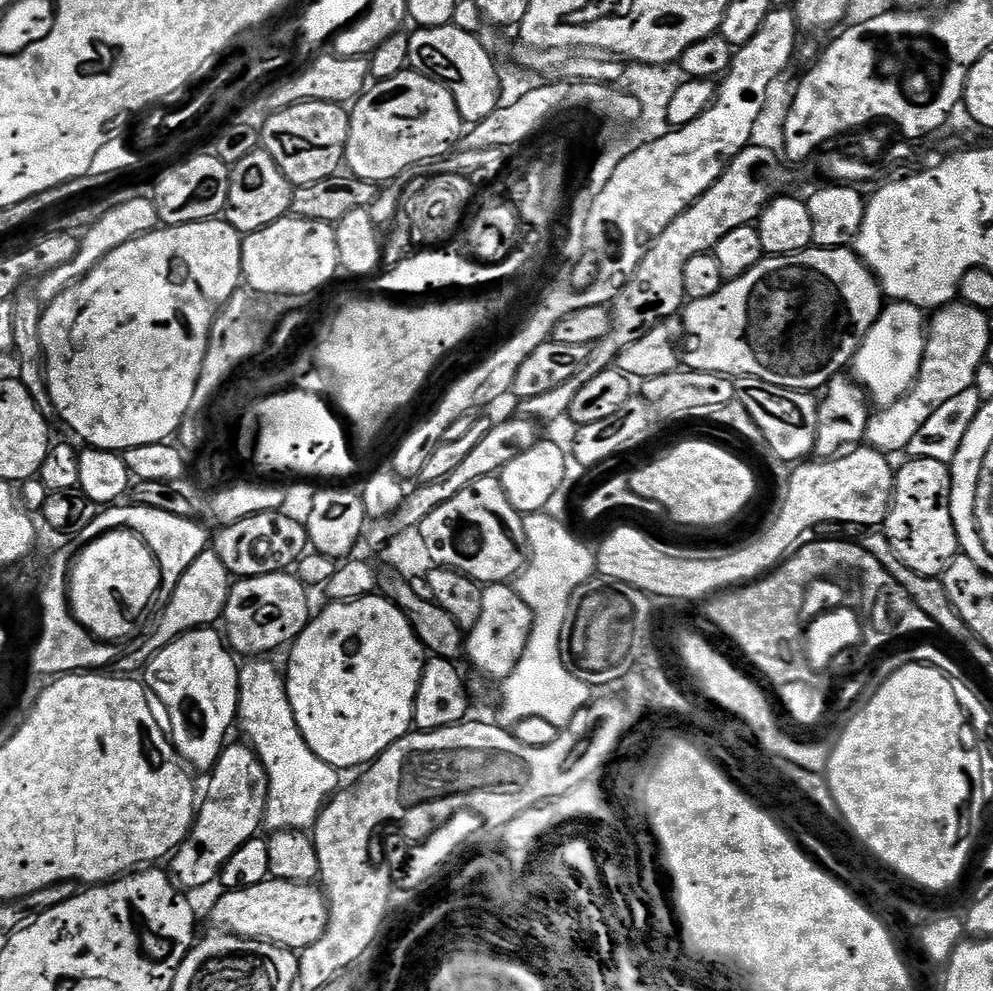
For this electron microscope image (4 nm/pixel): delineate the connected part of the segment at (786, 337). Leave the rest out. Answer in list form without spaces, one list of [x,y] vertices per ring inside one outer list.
[[[813,246],[789,256],[765,255],[742,278],[724,283],[718,294],[693,300],[683,309],[682,364],[688,370],[721,372],[733,378],[762,378],[762,382],[799,392],[820,390],[851,365],[860,343],[885,307],[886,297],[876,275],[851,247]]]

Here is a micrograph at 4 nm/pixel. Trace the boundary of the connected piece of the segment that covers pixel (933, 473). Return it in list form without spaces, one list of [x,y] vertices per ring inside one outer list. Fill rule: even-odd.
[[[912,458],[907,461],[909,464],[899,465],[896,472],[896,493],[892,495],[892,507],[888,510],[888,517],[882,525],[883,535],[887,536],[890,546],[898,554],[910,570],[914,570],[923,576],[943,577],[944,572],[954,562],[956,556],[961,555],[962,549],[960,539],[954,526],[954,518],[950,510],[952,501],[952,470],[949,465],[937,460],[922,460]]]

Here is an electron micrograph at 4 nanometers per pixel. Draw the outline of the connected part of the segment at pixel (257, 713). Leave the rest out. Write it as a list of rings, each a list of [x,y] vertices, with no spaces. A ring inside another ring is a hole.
[[[252,658],[240,664],[240,681],[238,682],[238,728],[244,731],[243,739],[256,751],[256,756],[268,775],[268,801],[264,807],[263,827],[269,833],[282,830],[302,832],[316,827],[316,819],[320,816],[325,804],[336,795],[341,787],[341,773],[331,768],[302,738],[302,730],[298,730],[298,722],[294,718],[294,710],[290,706],[288,685],[283,671],[280,672],[268,658]]]

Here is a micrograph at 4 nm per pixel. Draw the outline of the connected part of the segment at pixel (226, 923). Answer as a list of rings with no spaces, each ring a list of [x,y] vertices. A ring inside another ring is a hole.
[[[267,878],[261,884],[246,889],[225,891],[224,897],[212,908],[212,920],[221,932],[231,932],[244,940],[266,940],[279,948],[303,950],[318,942],[328,928],[328,901],[321,889],[315,883],[295,884],[285,880]]]

